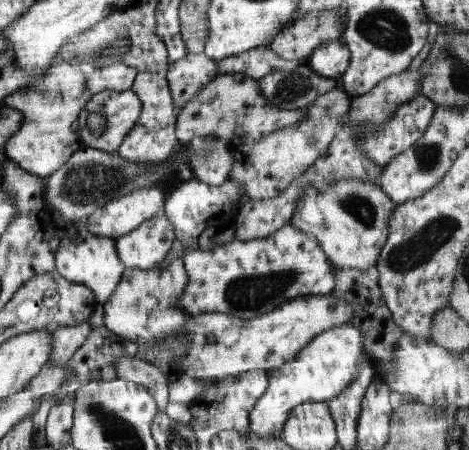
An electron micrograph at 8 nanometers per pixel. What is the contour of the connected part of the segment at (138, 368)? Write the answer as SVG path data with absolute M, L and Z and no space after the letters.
M118 356L114 362L117 377L144 385L148 393L154 395L159 402L160 412L165 412L168 407L168 383L170 377L152 363L141 357Z

